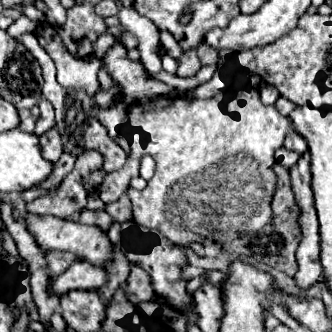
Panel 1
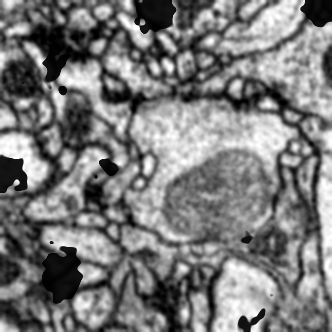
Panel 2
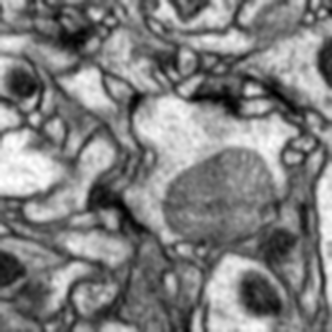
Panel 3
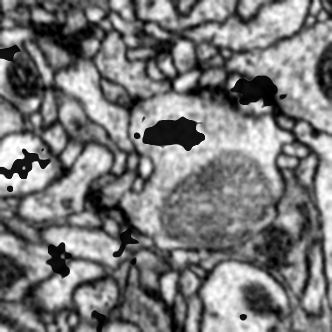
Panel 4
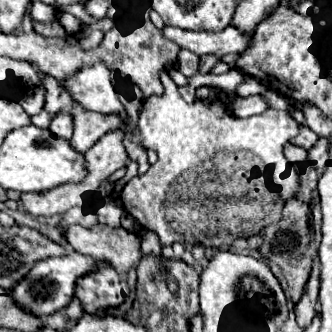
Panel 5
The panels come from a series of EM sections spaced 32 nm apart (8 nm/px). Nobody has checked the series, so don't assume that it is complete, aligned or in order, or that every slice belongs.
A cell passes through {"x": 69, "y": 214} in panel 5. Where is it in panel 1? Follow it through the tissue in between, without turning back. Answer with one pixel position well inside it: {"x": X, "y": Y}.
{"x": 102, "y": 218}

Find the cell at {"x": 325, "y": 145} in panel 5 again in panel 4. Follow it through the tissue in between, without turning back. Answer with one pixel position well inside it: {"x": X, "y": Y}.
{"x": 306, "y": 172}

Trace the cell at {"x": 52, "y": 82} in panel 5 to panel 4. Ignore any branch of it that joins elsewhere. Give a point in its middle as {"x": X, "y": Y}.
{"x": 50, "y": 107}

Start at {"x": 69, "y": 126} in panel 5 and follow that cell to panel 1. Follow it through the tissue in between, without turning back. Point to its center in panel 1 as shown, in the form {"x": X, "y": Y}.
{"x": 52, "y": 142}

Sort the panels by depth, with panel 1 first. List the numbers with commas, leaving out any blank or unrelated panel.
1, 2, 4, 3, 5

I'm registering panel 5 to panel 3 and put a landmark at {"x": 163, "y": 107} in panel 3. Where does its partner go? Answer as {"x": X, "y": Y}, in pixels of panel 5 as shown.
{"x": 166, "y": 111}

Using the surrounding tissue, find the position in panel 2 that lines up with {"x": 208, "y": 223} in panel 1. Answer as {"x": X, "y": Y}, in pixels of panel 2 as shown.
{"x": 209, "y": 222}

